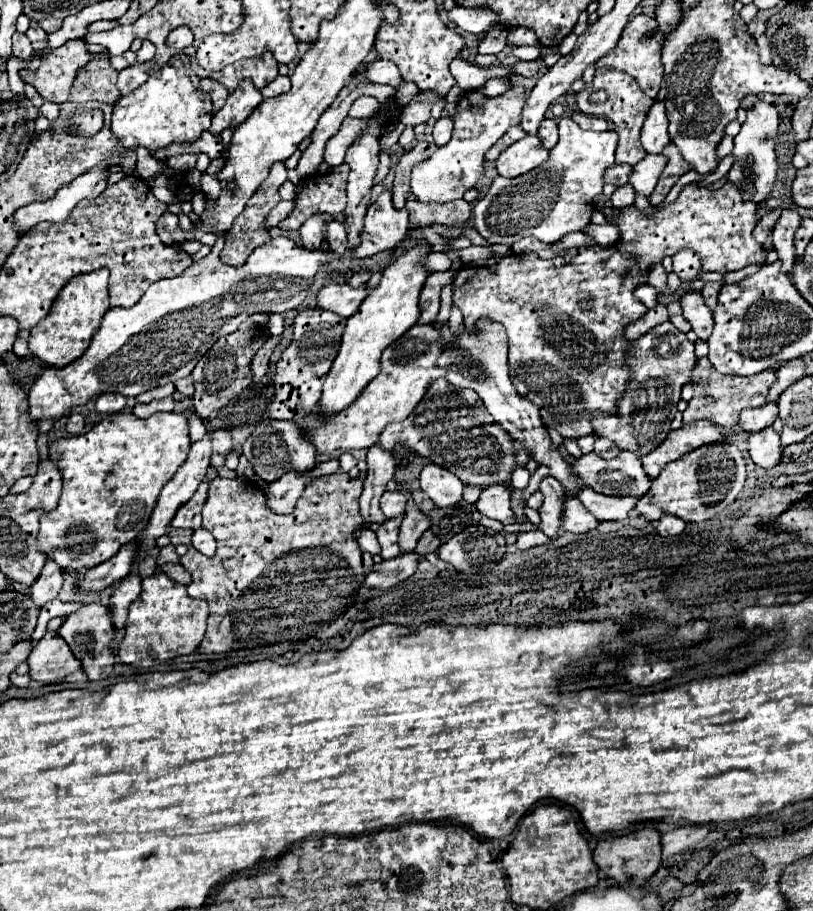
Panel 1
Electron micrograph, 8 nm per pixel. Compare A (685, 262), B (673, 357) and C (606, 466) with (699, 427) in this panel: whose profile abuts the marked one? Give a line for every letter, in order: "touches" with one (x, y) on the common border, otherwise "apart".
A: apart
B: touches (658, 446)
C: touches (644, 469)

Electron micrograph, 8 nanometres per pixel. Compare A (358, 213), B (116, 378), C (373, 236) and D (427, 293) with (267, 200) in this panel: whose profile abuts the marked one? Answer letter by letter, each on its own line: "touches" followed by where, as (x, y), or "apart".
A: apart
B: touches (246, 258)
C: apart
D: apart

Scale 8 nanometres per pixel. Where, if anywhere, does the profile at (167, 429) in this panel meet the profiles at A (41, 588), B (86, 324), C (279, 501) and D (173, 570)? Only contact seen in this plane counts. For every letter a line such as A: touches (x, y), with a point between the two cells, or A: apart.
A: touches (56, 563)
B: apart
C: apart
D: apart

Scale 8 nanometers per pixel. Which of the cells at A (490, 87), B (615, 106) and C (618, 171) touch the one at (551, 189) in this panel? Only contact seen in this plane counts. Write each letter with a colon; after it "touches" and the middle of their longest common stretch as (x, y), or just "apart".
A: apart
B: touches (616, 144)
C: touches (604, 172)

